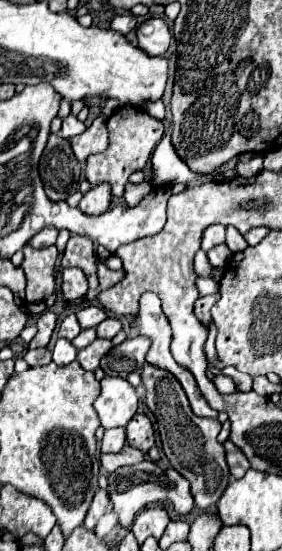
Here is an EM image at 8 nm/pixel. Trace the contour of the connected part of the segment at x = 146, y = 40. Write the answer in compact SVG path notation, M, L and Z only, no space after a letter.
M148 18L136 28L138 48L150 56L162 56L170 44L170 30L162 18Z

